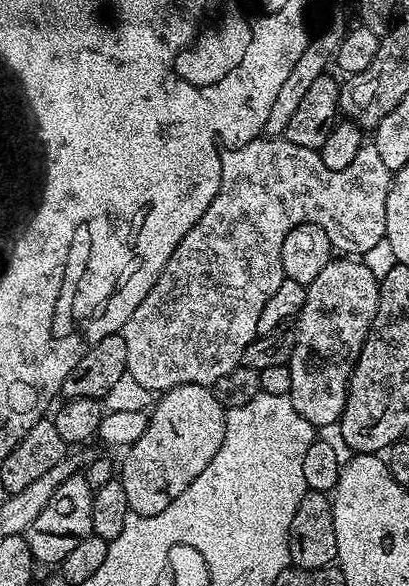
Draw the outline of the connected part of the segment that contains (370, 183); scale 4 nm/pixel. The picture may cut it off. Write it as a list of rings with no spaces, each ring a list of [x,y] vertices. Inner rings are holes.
[[[259,139],[239,149],[223,152],[220,187],[218,193],[212,199],[208,211],[204,211],[204,215],[200,215],[200,219],[192,227],[192,231],[188,231],[188,235],[184,235],[184,239],[180,239],[176,251],[172,251],[172,259],[168,259],[168,263],[162,269],[162,274],[156,279],[156,283],[150,288],[148,295],[144,295],[140,307],[136,307],[136,311],[132,311],[128,323],[120,331],[124,343],[128,347],[126,371],[131,373],[133,378],[143,387],[153,391],[165,391],[177,385],[213,386],[214,381],[220,379],[220,375],[228,375],[228,371],[232,371],[240,364],[244,349],[258,337],[260,311],[264,311],[264,303],[268,303],[268,299],[272,299],[276,287],[280,287],[280,283],[284,279],[282,248],[286,236],[297,225],[319,225],[328,235],[331,246],[337,252],[338,249],[342,252],[339,254],[363,255],[385,238],[386,208],[388,207],[388,191],[390,190],[391,180],[392,171],[388,167],[384,167],[384,162],[380,159],[380,154],[376,152],[373,143],[363,144],[360,155],[356,155],[356,159],[352,159],[352,163],[348,163],[348,167],[344,167],[344,171],[328,171],[328,167],[324,167],[322,154],[319,150],[296,147],[296,143],[285,139]]]

